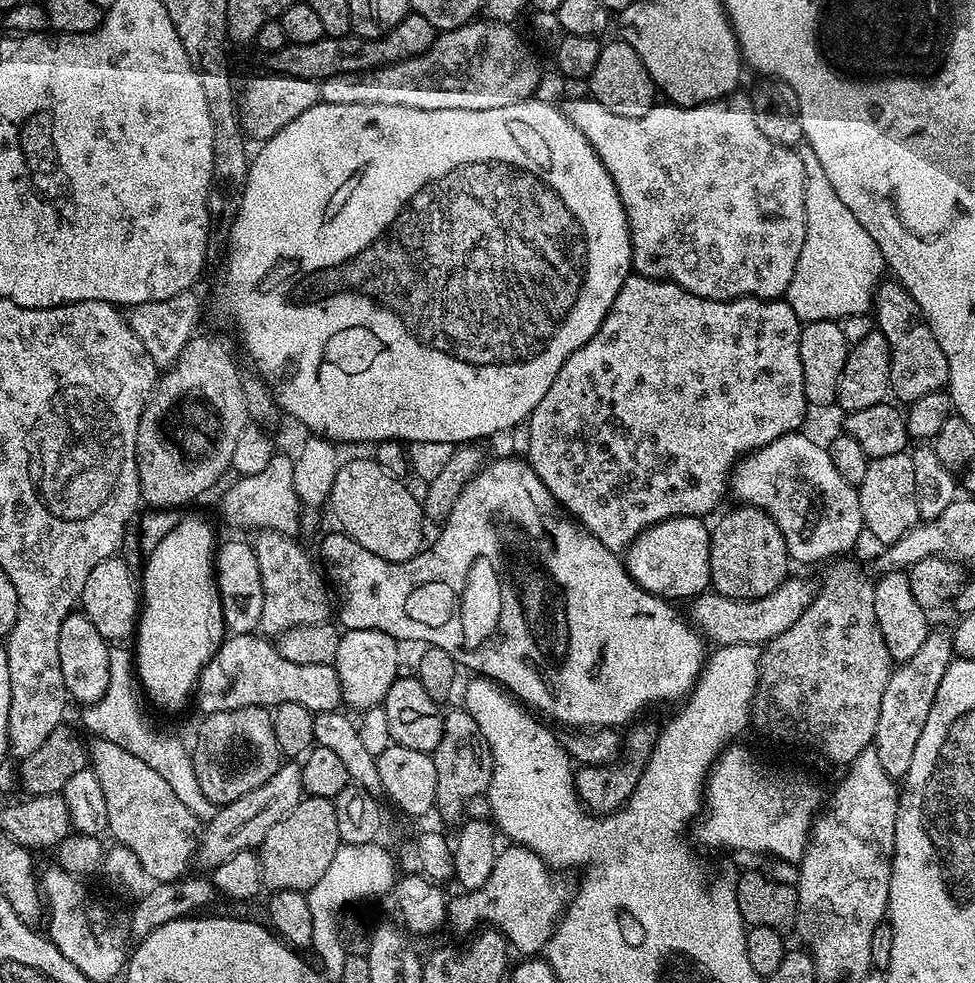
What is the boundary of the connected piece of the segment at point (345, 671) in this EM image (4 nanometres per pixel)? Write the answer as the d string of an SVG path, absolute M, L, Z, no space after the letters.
M347 630L341 635L335 666L344 704L349 709L383 705L390 686L398 679L401 671L400 648L401 645L393 636L387 636L378 630Z

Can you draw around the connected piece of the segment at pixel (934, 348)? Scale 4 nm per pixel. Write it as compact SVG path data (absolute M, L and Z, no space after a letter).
M888 278L877 287L874 297L874 324L884 335L886 342L890 342L892 357L888 386L891 395L897 396L897 401L904 400L905 405L910 405L926 394L947 389L946 354L942 354L942 346L938 346L938 338L934 338L934 330L930 330L918 302L910 298L910 294L901 286L899 280Z

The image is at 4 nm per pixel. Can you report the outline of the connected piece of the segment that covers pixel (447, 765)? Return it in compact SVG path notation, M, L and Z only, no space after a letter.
M463 707L445 715L442 726L442 742L430 754L438 778L436 787L435 811L440 812L444 820L459 821L465 815L465 808L470 798L487 793L492 777L492 751L486 734L478 728L478 722Z

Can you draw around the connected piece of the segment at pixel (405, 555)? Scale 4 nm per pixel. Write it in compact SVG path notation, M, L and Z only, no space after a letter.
M375 459L348 460L339 465L334 478L330 509L344 535L354 538L358 546L366 546L377 561L397 564L414 558L425 547L426 519L421 501Z

